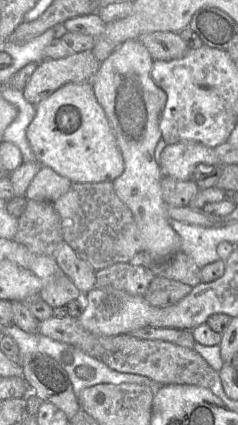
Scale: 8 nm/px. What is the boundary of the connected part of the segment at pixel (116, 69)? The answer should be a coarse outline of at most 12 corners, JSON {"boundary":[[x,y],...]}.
{"boundary":[[139,40],[92,81],[124,160],[113,181],[152,265],[181,250],[155,159],[167,95]]}

